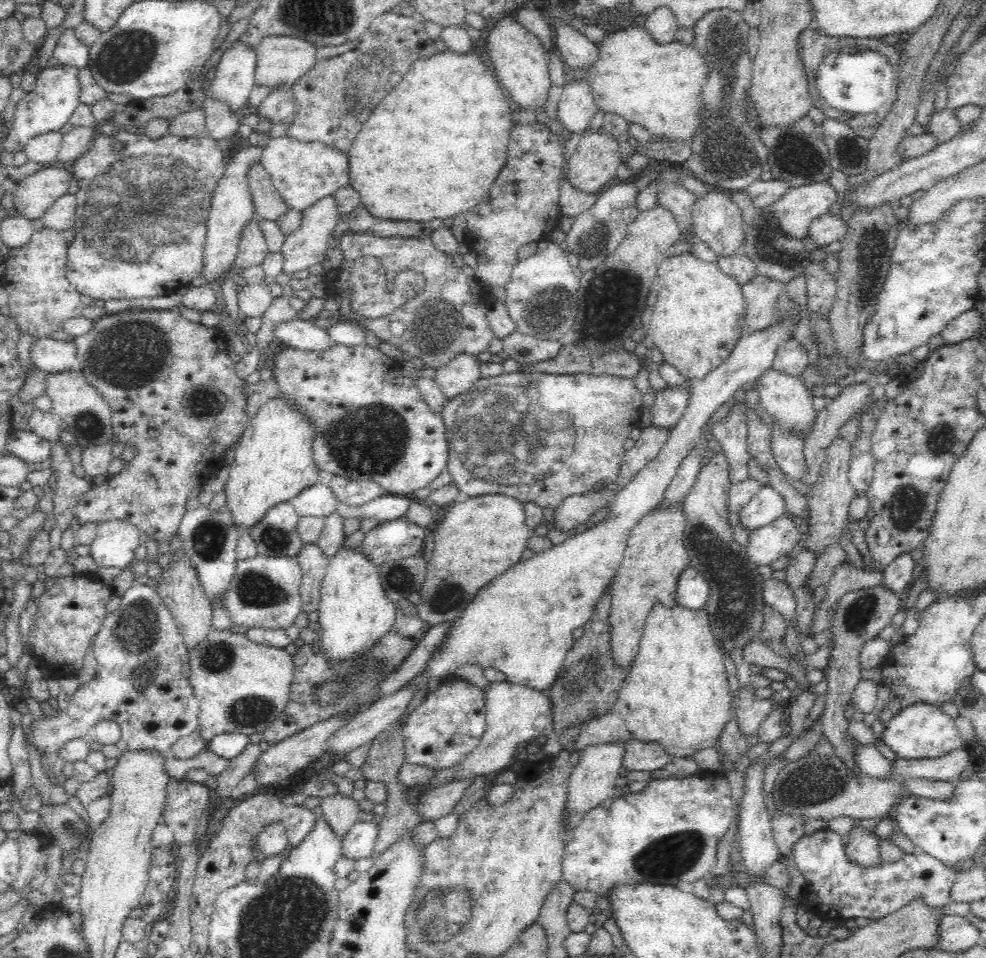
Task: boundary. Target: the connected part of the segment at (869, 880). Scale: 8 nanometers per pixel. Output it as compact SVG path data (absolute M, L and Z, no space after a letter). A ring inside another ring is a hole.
M824 828L800 837L796 846L792 847L796 869L807 882L801 896L801 905L808 909L813 920L878 920L920 897L929 908L942 908L950 904L950 892L958 873L940 860L918 849L897 862L881 862L876 867L863 867L848 861L845 846L845 837Z

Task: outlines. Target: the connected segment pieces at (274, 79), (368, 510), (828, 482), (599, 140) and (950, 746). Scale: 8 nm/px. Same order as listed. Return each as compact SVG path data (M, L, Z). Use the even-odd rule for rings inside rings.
M294 36L267 37L254 49L257 58L255 84L260 86L292 86L316 62L317 46Z
M383 494L366 504L348 505L337 500L336 511L343 520L348 518L373 518L379 523L406 516L410 504L415 500L411 495Z
M840 434L835 442L828 448L824 462L822 463L818 482L815 482L805 494L808 502L810 518L809 529L806 535L805 548L813 550L817 555L822 554L824 548L828 548L832 542L840 543L840 536L844 529L847 530L849 521L849 507L856 495L848 478L848 469L852 453L852 442L842 439Z
M586 128L574 154L567 160L568 181L585 193L600 193L602 186L617 176L618 167L623 164L620 145L616 137L604 131L590 131Z
M914 703L900 710L886 724L882 742L896 753L897 758L938 758L964 745L956 728L953 711L930 703Z

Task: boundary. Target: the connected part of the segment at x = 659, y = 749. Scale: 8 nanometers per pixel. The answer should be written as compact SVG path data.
M630 739L625 744L626 752L622 758L622 765L627 770L644 770L652 772L668 765L672 762L672 755L666 753L662 744L657 742L642 742Z

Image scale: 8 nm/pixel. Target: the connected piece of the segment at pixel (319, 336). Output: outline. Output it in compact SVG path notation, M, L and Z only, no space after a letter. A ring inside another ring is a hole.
M297 318L277 324L276 338L286 342L289 347L316 352L328 350L328 346L332 344L325 328L320 328L311 321Z

